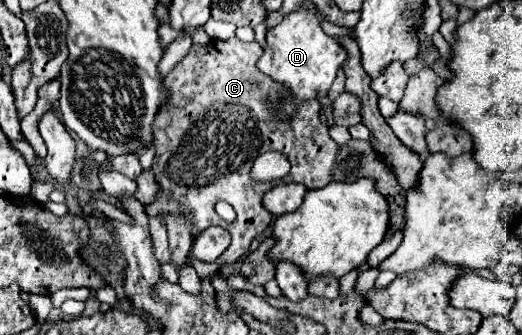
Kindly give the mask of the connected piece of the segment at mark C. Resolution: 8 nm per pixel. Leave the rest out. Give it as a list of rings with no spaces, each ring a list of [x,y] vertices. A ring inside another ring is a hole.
[[[238,37],[228,41],[212,39],[208,45],[192,47],[180,65],[164,79],[164,87],[170,91],[172,99],[156,113],[152,123],[156,147],[152,171],[158,193],[156,199],[144,207],[146,215],[158,219],[162,219],[164,213],[188,215],[192,223],[192,243],[196,235],[210,225],[222,225],[232,235],[230,249],[214,263],[188,257],[200,277],[210,277],[222,265],[238,261],[248,251],[252,239],[272,221],[272,215],[262,207],[262,195],[270,187],[250,185],[250,165],[260,153],[286,153],[292,171],[284,181],[302,183],[308,189],[322,189],[330,183],[332,159],[336,157],[338,145],[330,139],[328,127],[320,123],[320,103],[308,101],[298,107],[296,103],[294,107],[284,107],[286,111],[292,111],[292,121],[276,121],[266,109],[268,93],[256,93],[256,83],[260,89],[272,83],[272,79],[256,67],[260,55],[262,47],[256,41],[244,43]],[[218,199],[224,199],[234,207],[236,219],[232,223],[218,219],[214,211]]]

